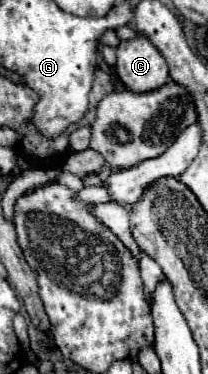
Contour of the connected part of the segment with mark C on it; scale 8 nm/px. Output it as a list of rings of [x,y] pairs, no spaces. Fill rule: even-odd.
[[[143,34],[117,46],[117,74],[129,90],[155,90],[169,80],[165,58]]]

